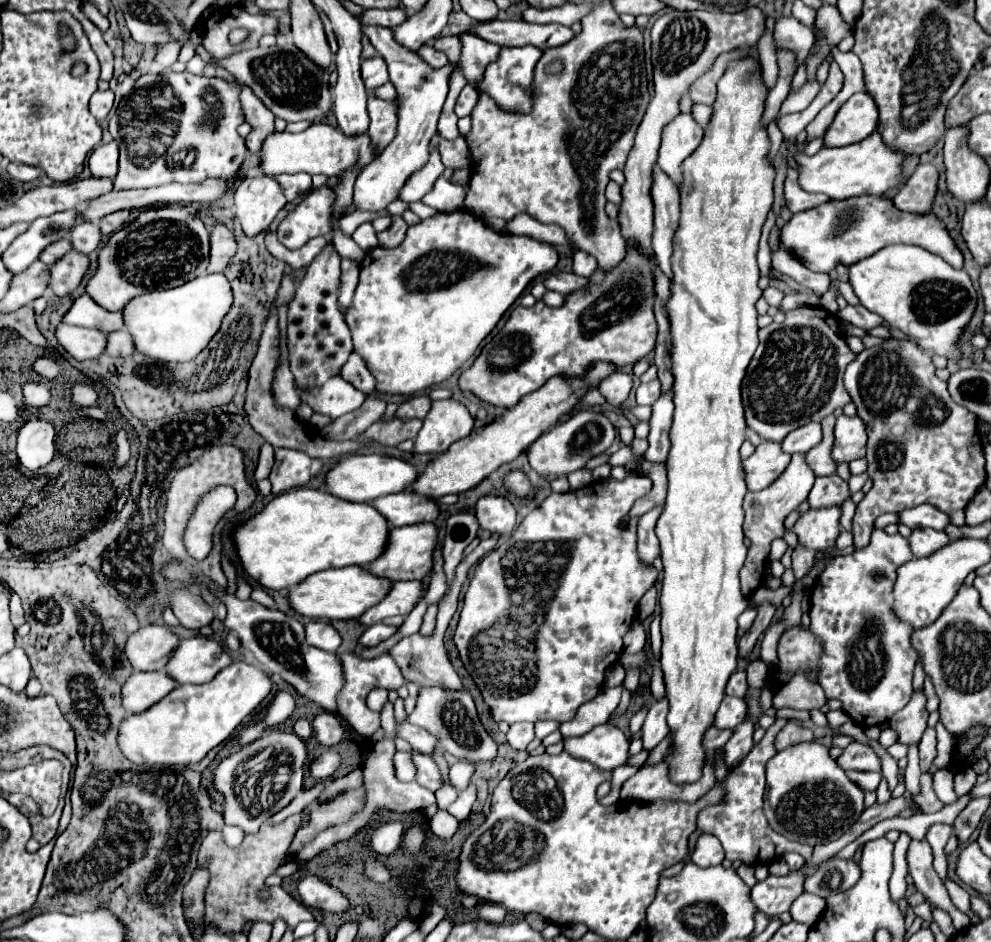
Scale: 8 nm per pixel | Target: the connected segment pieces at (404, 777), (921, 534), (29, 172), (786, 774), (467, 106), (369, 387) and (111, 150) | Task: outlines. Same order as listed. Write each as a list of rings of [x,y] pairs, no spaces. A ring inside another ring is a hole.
[[[396,752],[394,754],[394,770],[396,770],[396,778],[400,782],[412,782],[414,780],[414,768],[412,768],[412,760],[410,760],[410,752]]]
[[[916,528],[916,530],[912,530],[912,536],[910,536],[910,548],[916,558],[928,556],[948,542],[950,540],[944,532],[938,532],[932,528]]]
[[[8,164],[6,166],[6,172],[14,180],[20,180],[20,182],[30,182],[30,180],[36,180],[40,176],[40,168],[26,166],[26,164]]]
[[[800,742],[774,754],[766,764],[766,820],[772,830],[802,844],[838,840],[864,810],[864,792],[848,780],[846,772],[830,758],[824,744]]]
[[[466,84],[466,86],[462,88],[462,92],[460,92],[460,96],[458,96],[458,102],[456,102],[456,116],[458,116],[458,118],[468,116],[468,114],[472,112],[476,100],[478,100],[478,90],[472,88],[470,84]]]
[[[356,352],[350,354],[348,362],[340,370],[340,376],[344,376],[344,380],[348,380],[350,384],[354,384],[358,390],[362,390],[366,394],[374,392],[374,388],[376,388],[376,378],[372,376],[368,366]]]
[[[102,144],[90,156],[90,172],[92,176],[108,176],[114,178],[118,172],[118,144]]]

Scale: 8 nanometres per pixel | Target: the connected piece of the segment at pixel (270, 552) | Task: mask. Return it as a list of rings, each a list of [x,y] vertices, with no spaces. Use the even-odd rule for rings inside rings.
[[[298,488],[274,496],[258,514],[238,524],[232,542],[246,578],[266,590],[300,584],[306,576],[328,568],[366,566],[384,550],[388,522],[370,504],[352,504],[322,490]]]

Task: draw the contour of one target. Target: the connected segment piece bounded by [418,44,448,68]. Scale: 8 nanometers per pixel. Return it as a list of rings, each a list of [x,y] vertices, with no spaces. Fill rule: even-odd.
[[[424,44],[418,52],[420,52],[420,56],[424,56],[424,60],[428,60],[428,64],[432,68],[440,68],[440,66],[448,64],[448,58],[444,56],[444,52],[440,52],[440,50],[436,50],[436,48],[428,46],[428,44]]]

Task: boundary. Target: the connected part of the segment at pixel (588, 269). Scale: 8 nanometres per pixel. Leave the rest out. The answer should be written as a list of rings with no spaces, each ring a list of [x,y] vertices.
[[[574,252],[572,272],[584,278],[590,278],[596,272],[596,260],[592,260],[592,256],[588,256],[586,252]]]

